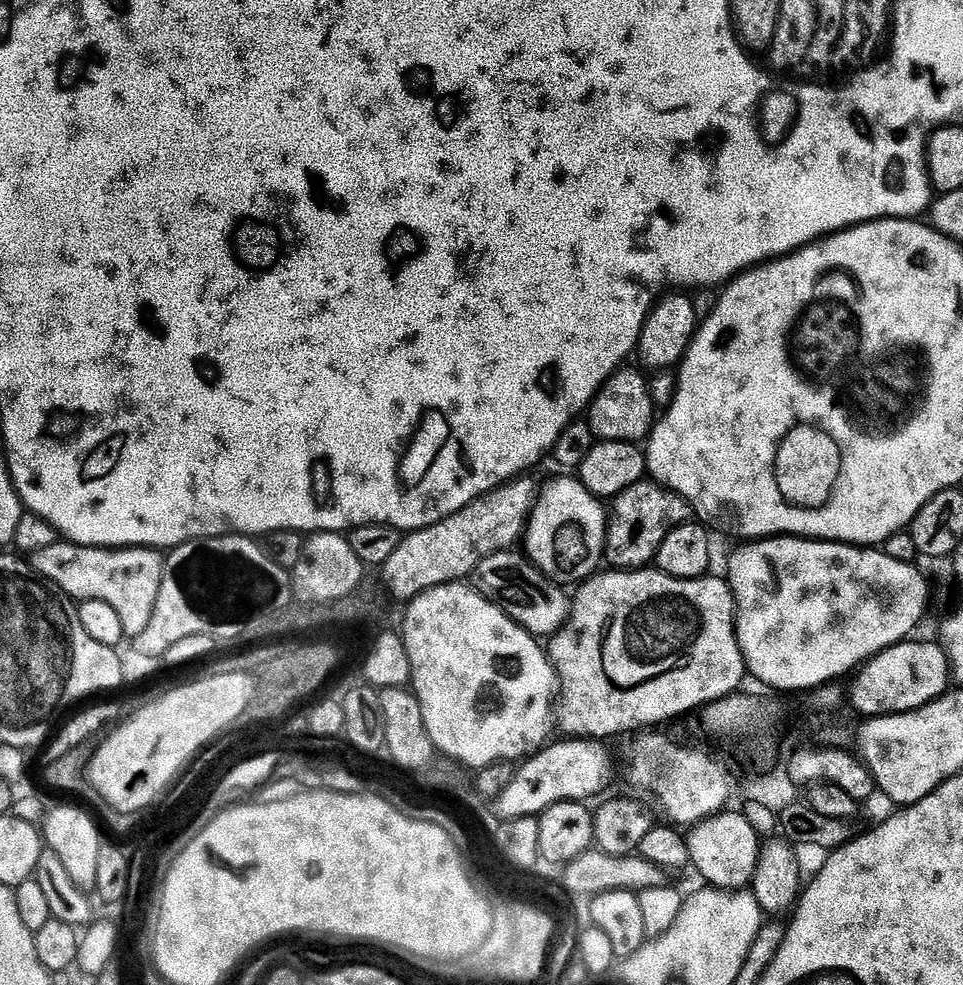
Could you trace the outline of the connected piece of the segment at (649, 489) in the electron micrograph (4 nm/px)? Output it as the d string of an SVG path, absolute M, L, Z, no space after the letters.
M648 478L619 492L611 504L612 512L610 508L602 556L616 570L640 570L651 565L658 554L658 546L662 546L662 538L666 538L666 534L670 534L670 530L678 525L689 523L693 515L691 506L678 493Z

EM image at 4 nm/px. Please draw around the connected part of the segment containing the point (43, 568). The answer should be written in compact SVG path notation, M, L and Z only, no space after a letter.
M57 542L34 553L30 564L37 577L43 578L65 597L73 596L73 601L76 602L106 602L106 606L110 606L114 614L118 614L125 637L140 636L142 630L150 626L164 569L161 553L157 549L143 546L93 548L87 544Z

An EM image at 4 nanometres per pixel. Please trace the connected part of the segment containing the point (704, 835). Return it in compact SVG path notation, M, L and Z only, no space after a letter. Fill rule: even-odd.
M723 810L694 824L687 833L688 859L698 868L705 885L717 890L735 892L744 890L752 883L752 875L760 857L762 837L745 818L743 811Z

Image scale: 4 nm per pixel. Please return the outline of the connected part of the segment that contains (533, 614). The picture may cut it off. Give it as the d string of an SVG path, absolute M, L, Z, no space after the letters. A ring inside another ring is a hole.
M509 550L490 554L478 562L470 580L477 592L481 592L491 604L498 605L519 628L525 628L531 636L551 638L568 620L569 593L564 593L560 589L563 587L536 567L523 551Z

